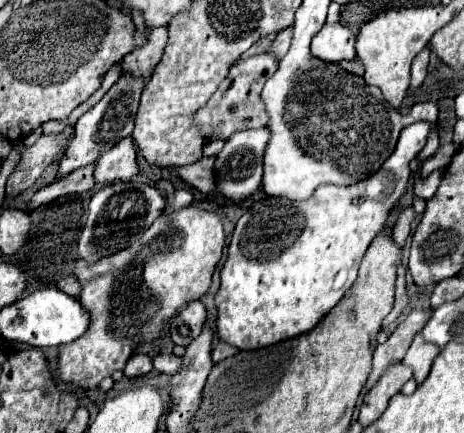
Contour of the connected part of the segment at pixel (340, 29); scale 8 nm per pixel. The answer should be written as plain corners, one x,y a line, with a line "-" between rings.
324,24
322,30
312,38
312,56
324,62
340,62
356,58
356,34
344,24

